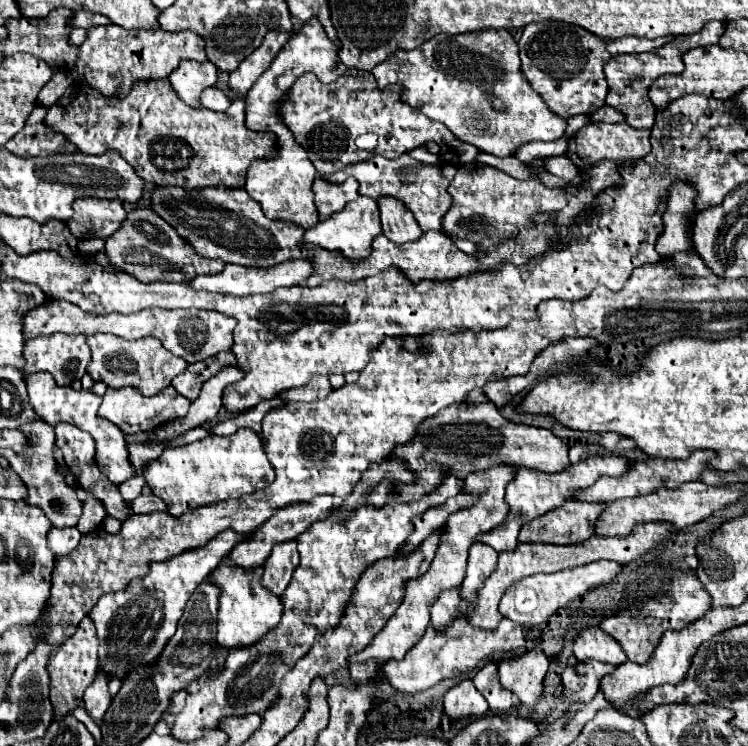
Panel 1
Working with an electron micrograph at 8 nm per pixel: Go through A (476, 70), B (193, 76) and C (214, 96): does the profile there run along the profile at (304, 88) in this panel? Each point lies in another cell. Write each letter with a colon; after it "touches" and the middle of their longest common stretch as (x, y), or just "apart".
A: touches (423, 112)
B: apart
C: apart

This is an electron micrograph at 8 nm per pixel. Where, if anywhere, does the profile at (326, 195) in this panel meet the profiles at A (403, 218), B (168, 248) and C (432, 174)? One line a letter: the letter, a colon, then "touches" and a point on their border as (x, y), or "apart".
A: apart
B: apart
C: touches (343, 182)

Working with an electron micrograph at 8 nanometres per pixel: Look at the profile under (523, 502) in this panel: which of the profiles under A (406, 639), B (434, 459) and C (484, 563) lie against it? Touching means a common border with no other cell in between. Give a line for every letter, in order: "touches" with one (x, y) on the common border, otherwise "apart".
A: touches (508, 509)
B: touches (542, 470)
C: touches (488, 545)

